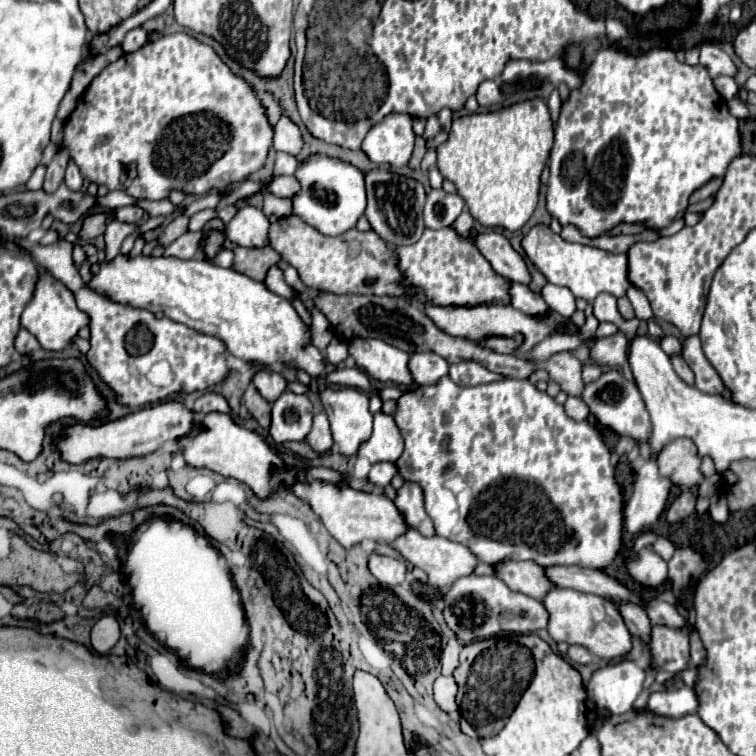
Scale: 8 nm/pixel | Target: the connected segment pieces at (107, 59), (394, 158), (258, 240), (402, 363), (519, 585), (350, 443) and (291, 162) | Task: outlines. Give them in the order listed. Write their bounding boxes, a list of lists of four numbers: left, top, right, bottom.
[[58,47,124,119],[362,113,414,167],[226,205,270,247],[350,339,412,385],[494,559,554,599],[318,377,372,455],[274,153,302,175]]

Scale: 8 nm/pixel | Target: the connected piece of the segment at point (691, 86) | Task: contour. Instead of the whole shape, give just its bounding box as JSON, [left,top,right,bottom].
[546,43,740,237]

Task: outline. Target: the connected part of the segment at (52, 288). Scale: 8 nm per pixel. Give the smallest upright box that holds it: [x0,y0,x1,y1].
[20,269,88,351]

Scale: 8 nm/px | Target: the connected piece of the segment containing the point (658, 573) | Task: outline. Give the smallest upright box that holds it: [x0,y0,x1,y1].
[632,547,666,587]

